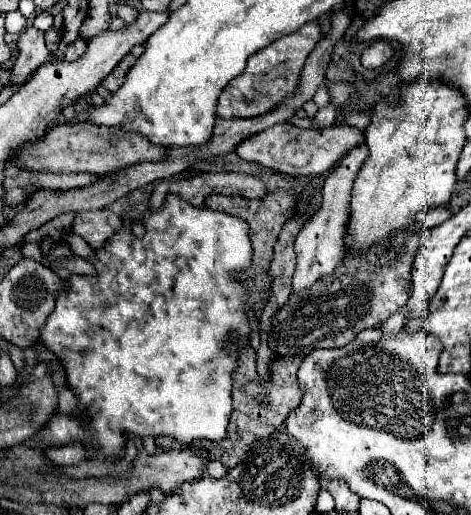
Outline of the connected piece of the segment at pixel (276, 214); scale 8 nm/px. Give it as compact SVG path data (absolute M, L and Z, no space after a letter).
M268 192L268 196L262 198L262 200L246 200L242 196L212 194L212 196L206 198L206 206L212 208L212 210L220 210L220 212L238 216L238 218L242 218L242 220L246 220L250 224L250 238L252 238L252 244L254 244L254 260L252 260L250 270L246 270L244 274L240 274L242 280L254 278L256 274L266 272L270 268L274 244L276 244L276 240L280 236L280 230L296 214L296 200L288 192Z

